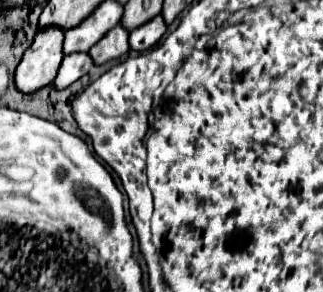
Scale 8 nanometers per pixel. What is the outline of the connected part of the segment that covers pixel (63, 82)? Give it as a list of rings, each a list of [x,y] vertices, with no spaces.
[[[68,55],[64,57],[60,71],[54,79],[54,87],[56,89],[66,89],[70,87],[74,81],[78,81],[82,75],[86,75],[92,69],[92,59],[90,55]]]

